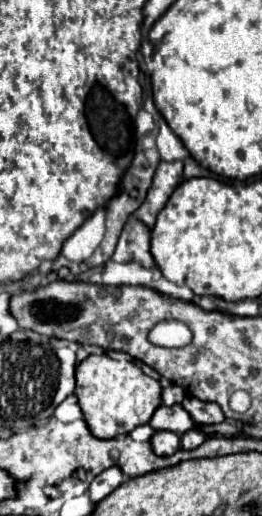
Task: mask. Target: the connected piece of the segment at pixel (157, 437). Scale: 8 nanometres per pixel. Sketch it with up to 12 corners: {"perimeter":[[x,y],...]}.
{"perimeter":[[155,431],[151,445],[157,455],[173,455],[179,435]]}

